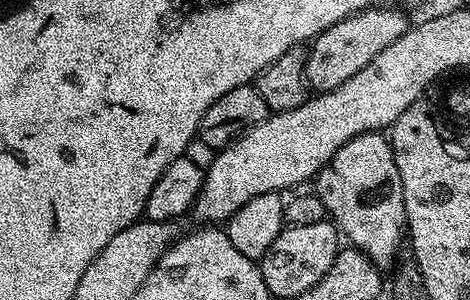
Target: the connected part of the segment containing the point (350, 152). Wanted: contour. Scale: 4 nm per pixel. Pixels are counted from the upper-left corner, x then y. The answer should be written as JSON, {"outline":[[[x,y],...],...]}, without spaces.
{"outline":[[[373,132],[363,134],[338,148],[331,160],[316,173],[314,179],[314,194],[324,205],[325,215],[334,223],[337,231],[353,247],[364,253],[373,265],[386,268],[397,261],[406,238],[406,223],[404,221],[404,197],[402,196],[402,176],[398,176],[398,164],[394,160],[392,143],[383,133]]]}

